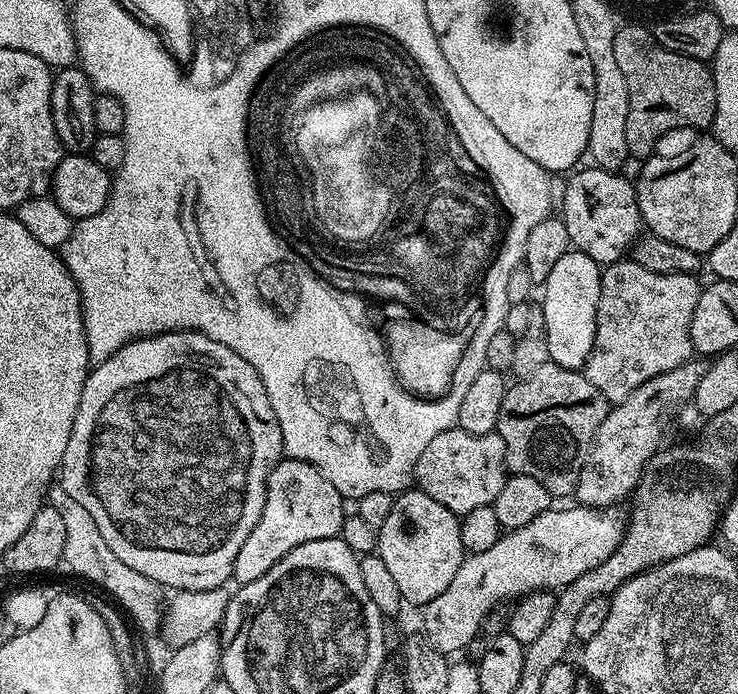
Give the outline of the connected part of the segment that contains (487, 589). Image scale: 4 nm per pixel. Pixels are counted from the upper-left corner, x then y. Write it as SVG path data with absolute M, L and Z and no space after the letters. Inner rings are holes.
M553 506L547 512L538 514L534 522L530 522L521 528L513 528L505 531L490 550L482 550L482 554L473 556L465 555L464 561L458 566L458 574L450 581L450 586L438 594L438 598L423 605L424 632L423 639L429 640L438 651L445 654L452 652L463 653L468 643L475 636L480 635L482 618L490 614L494 606L505 602L515 601L521 596L527 596L530 592L542 592L545 590L559 590L565 588L574 578L582 578L586 570L594 570L619 546L624 537L626 527L625 517L620 517L620 508L613 506L603 510L599 508L559 508Z

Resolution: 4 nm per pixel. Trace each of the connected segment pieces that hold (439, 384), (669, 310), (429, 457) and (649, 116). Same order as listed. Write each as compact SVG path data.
M414 316L396 319L385 333L389 360L400 385L413 396L423 399L440 399L448 392L458 362L464 356L467 344L458 339L457 333L434 330Z
M631 258L609 264L601 271L594 346L582 371L587 380L602 390L609 402L624 400L638 390L642 382L650 382L650 378L658 378L658 374L666 374L693 359L690 318L694 318L694 306L698 306L700 297L702 284L698 281L690 274L660 274L646 270L646 266Z
M459 426L442 430L422 450L414 473L414 484L419 491L430 494L434 502L442 502L446 510L464 516L477 506L492 504L498 498L506 479L504 459L506 446L496 431L490 434L466 434Z
M642 25L621 26L614 34L614 58L626 77L630 90L630 114L626 114L626 146L633 161L643 162L657 151L656 143L667 132L679 128L704 128L711 125L716 109L712 69L705 61L674 54L657 44Z

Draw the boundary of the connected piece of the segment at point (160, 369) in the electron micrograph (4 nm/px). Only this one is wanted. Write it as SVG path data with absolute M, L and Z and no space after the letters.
M160 332L156 336L146 336L130 341L129 344L119 348L113 356L106 358L106 362L95 365L89 371L82 390L82 398L78 402L78 414L74 418L74 426L70 430L70 442L66 442L66 454L58 469L58 484L59 487L66 490L66 494L70 494L70 498L74 498L74 502L79 502L86 509L86 514L90 514L94 526L98 526L98 534L102 534L102 538L106 538L106 546L110 546L110 550L114 550L114 554L118 554L118 558L122 558L122 562L126 562L126 566L130 566L130 570L138 570L138 574L146 574L146 578L150 578L154 583L168 590L205 592L214 590L232 580L234 558L238 558L238 550L242 550L242 542L246 542L246 538L250 538L250 530L254 530L254 526L258 526L258 518L262 518L262 506L266 502L268 479L274 466L280 463L283 456L282 426L278 426L274 406L270 406L270 398L266 398L266 386L262 386L262 378L258 378L258 370L254 370L254 366L250 366L250 362L246 362L246 358L238 358L238 354L234 354L234 350L230 350L230 346L222 346L222 342L214 342L214 338L206 338L206 334L201 332Z

